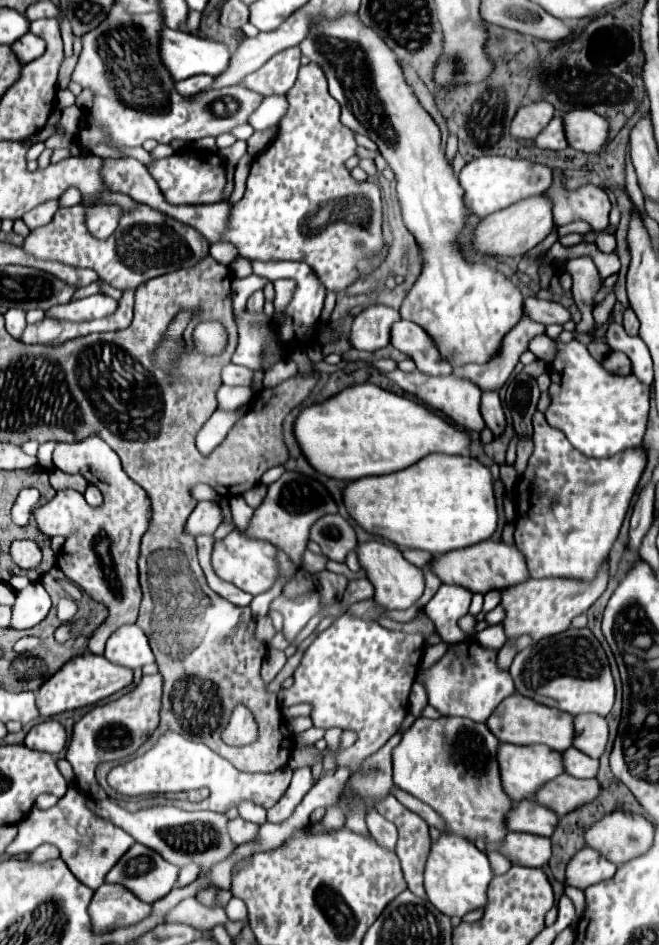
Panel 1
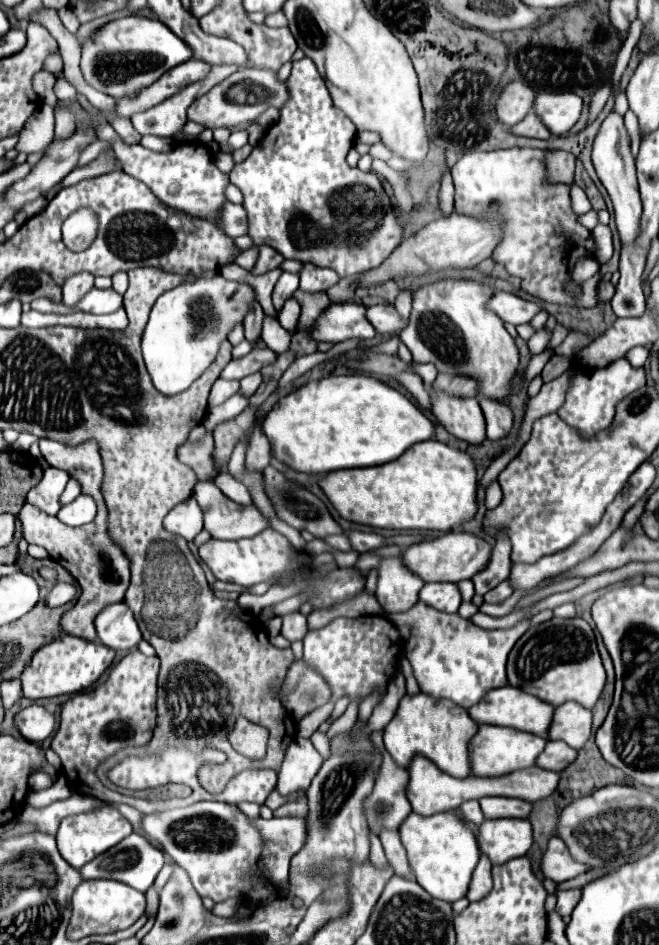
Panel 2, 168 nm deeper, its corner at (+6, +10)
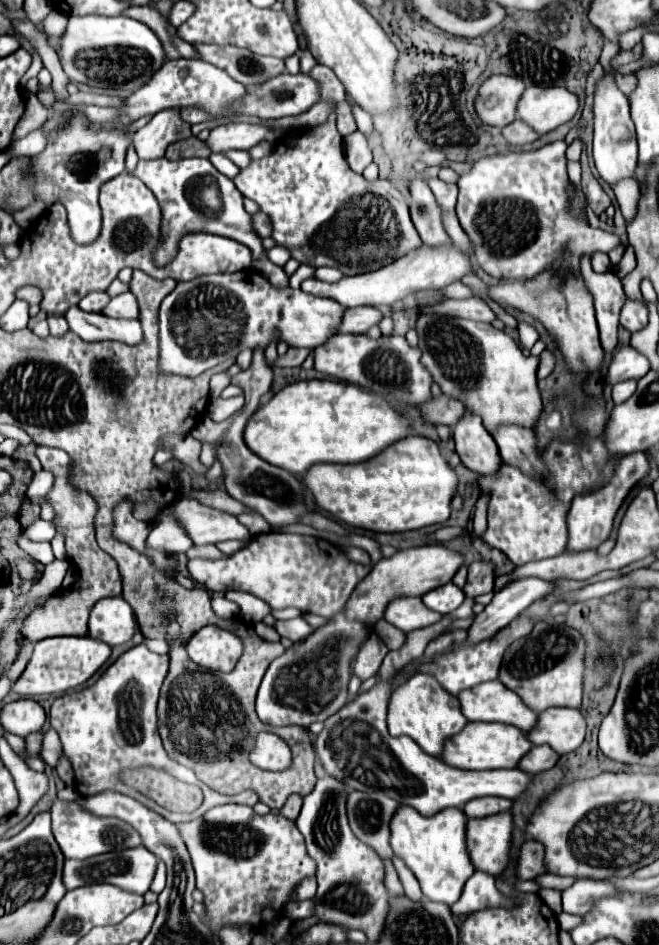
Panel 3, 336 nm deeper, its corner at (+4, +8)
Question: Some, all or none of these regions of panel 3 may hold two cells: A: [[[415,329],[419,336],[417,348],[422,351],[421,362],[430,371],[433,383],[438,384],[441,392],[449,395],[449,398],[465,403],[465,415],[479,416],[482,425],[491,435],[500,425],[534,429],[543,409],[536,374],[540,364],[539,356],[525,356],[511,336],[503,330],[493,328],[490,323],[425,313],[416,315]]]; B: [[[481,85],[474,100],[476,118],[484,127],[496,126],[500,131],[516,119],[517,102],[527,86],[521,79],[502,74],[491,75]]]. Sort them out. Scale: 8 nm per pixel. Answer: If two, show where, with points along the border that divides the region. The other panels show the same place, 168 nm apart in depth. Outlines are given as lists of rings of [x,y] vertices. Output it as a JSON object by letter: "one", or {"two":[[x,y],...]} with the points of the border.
{"A":"one","B":"one"}

